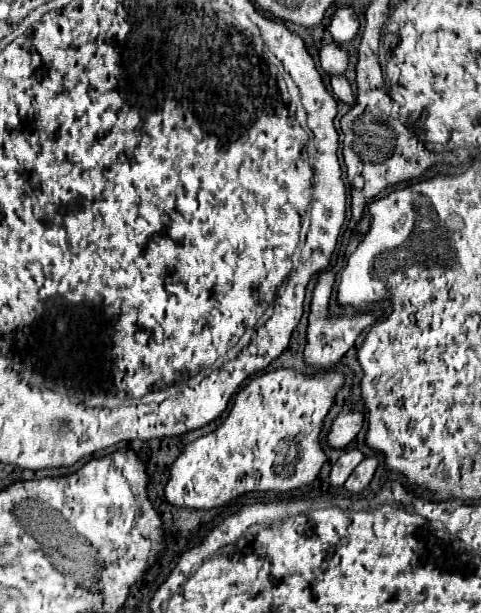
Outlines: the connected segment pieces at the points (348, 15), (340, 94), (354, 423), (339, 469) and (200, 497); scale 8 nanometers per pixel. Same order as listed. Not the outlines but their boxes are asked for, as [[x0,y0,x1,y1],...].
[[329,7,359,45],[331,75,355,107],[327,413,363,449],[331,449,363,487],[165,369,343,509]]

